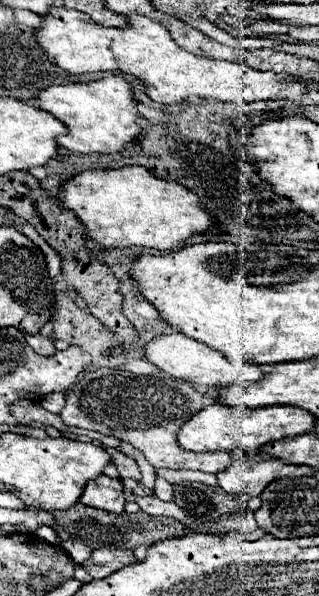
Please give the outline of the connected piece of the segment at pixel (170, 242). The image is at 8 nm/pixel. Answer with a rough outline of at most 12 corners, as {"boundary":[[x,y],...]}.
{"boundary":[[143,166],[89,170],[61,204],[105,248],[169,250],[213,226]]}

